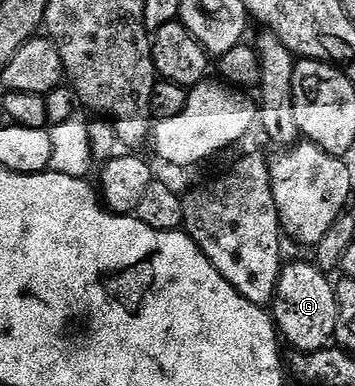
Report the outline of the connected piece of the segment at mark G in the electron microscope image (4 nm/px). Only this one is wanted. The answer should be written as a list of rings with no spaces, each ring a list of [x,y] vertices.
[[[286,262],[277,279],[277,291],[273,294],[271,314],[280,338],[286,344],[289,342],[294,347],[294,352],[326,350],[334,342],[339,317],[334,280],[326,272],[320,271],[316,262]]]

